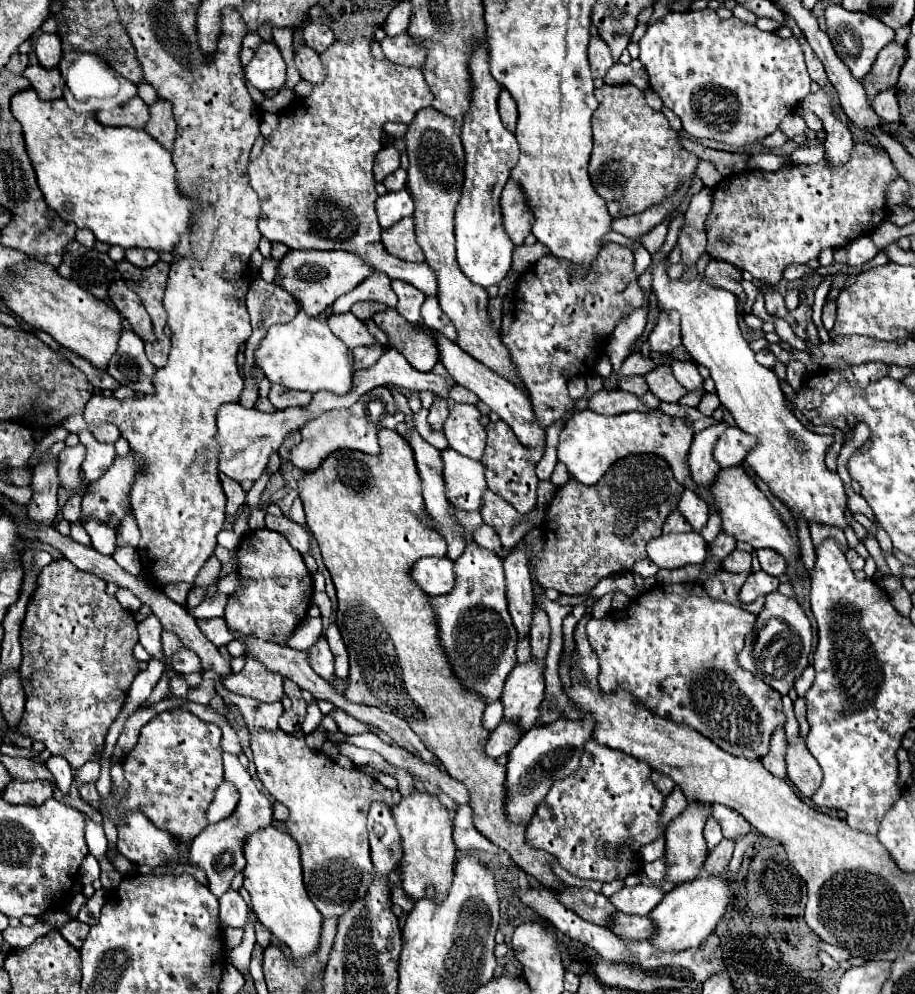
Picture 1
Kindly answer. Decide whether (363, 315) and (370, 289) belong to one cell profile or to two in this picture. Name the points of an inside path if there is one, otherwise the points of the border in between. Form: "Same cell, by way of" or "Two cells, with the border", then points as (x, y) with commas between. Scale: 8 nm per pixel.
Two cells, with the border (351, 312), (352, 307), (356, 303), (362, 301), (377, 301), (380, 303), (384, 303), (384, 305), (387, 305), (387, 307)

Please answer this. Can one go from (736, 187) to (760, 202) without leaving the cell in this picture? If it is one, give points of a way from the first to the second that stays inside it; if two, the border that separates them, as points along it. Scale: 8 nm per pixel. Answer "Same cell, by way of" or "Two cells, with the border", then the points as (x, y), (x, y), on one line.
Same cell, by way of (750, 197)

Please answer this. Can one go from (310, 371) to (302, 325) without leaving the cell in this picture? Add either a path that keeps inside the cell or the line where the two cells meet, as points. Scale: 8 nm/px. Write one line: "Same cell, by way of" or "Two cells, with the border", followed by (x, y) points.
Same cell, by way of (293, 348)

